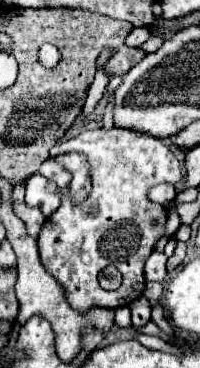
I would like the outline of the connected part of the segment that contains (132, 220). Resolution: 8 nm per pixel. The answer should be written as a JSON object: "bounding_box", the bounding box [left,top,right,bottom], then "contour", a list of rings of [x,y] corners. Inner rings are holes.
{"bounding_box":[37,126,183,314],"contour":[[[117,126],[109,130],[95,128],[81,132],[71,140],[59,140],[51,148],[51,158],[41,166],[39,174],[57,182],[61,188],[61,206],[45,220],[45,226],[37,236],[37,244],[45,270],[65,290],[69,306],[85,314],[97,306],[119,308],[137,300],[145,290],[143,266],[153,252],[155,242],[165,234],[167,222],[165,208],[149,200],[149,190],[161,182],[183,182],[183,170],[173,152],[151,134]],[[73,150],[83,152],[91,162],[93,190],[83,204],[71,202],[71,174],[55,162],[55,156]],[[109,264],[117,266],[123,274],[123,284],[115,292],[103,290],[97,282],[99,272]]]}

